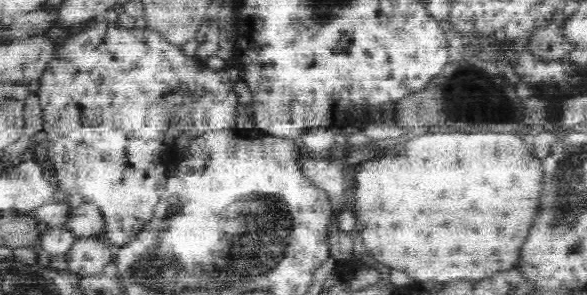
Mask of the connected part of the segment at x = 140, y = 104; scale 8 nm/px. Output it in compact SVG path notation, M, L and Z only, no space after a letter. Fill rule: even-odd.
M101 18L89 20L87 28L77 34L69 36L66 41L59 44L55 58L50 62L49 68L39 78L40 89L38 96L44 113L44 130L49 132L48 140L51 140L50 148L46 154L52 165L52 171L58 179L58 187L67 193L82 192L86 196L86 200L94 202L101 207L106 218L106 230L102 237L112 243L117 249L124 245L136 234L139 234L146 224L153 220L155 209L161 200L162 194L166 189L165 182L159 180L167 180L165 174L165 162L167 162L167 152L169 146L173 146L175 139L180 132L185 132L191 137L209 132L209 130L219 130L231 128L235 124L237 97L235 91L232 91L229 74L227 71L212 70L203 65L195 57L189 57L181 53L180 47L167 42L159 33L151 29L124 29L114 24L107 24Z

